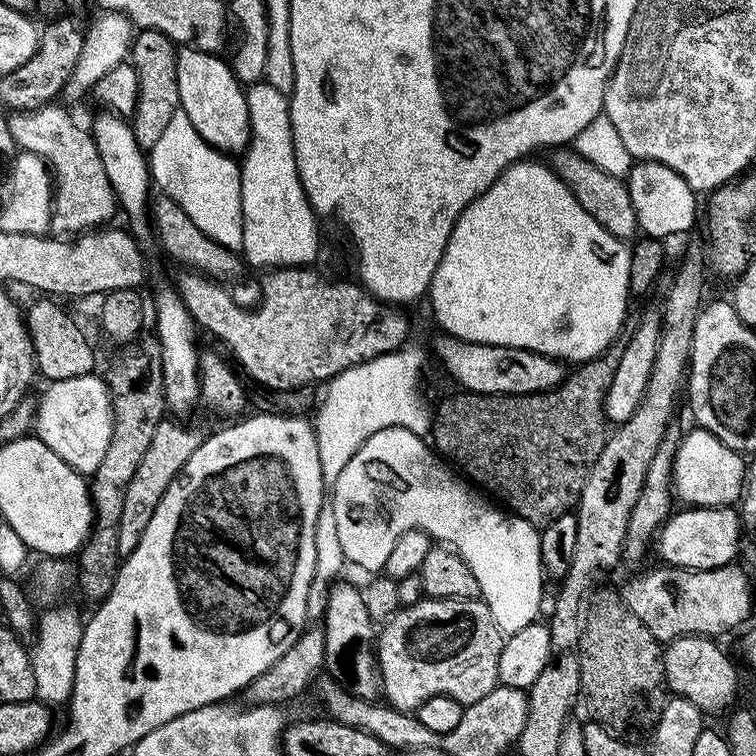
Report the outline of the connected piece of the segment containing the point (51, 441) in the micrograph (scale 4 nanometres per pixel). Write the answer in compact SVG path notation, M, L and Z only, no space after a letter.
M93 374L51 381L36 406L35 435L85 478L98 470L112 433L112 398L107 383L98 377Z

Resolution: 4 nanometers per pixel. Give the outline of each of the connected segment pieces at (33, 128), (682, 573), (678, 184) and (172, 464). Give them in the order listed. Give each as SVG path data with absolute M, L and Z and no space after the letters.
M49 102L45 104L43 108L36 108L32 112L22 112L19 110L13 111L11 115L7 117L8 129L10 130L10 134L14 138L17 149L26 152L33 152L34 155L36 155L38 158L42 158L45 164L47 164L48 166L48 171L54 181L54 195L52 197L52 223L50 225L51 231L56 234L79 234L107 225L109 221L111 221L108 219L110 219L114 214L117 215L118 205L116 202L116 195L114 194L114 190L110 186L110 178L106 178L106 170L102 170L102 158L98 158L98 148L96 146L96 143L94 142L91 131L89 131L89 129L85 127L85 125L83 128L82 125L76 124L75 118L72 117L66 109L59 108L58 105L59 103Z
M735 563L727 564L721 568L711 568L701 572L693 572L691 568L674 568L671 566L659 566L649 572L640 572L628 585L622 589L622 599L626 607L630 609L650 630L654 638L659 642L677 640L679 636L711 636L721 638L731 628L744 624L748 615L752 612L752 592L748 589L750 577L743 567Z
M641 160L631 165L633 168L626 175L630 200L639 220L639 231L648 238L669 238L680 236L692 228L696 220L697 193L670 166L662 166L653 160Z
M171 419L160 421L158 430L154 430L154 438L150 441L150 450L146 450L146 458L142 458L138 470L134 470L134 478L130 478L130 486L126 486L118 542L121 557L129 556L134 546L138 546L146 525L150 523L150 518L154 518L154 510L158 510L158 502L162 502L165 488L170 486L182 466L186 466L190 454L194 454L194 450L198 450L198 446L204 441L205 429L187 428L184 424L175 424Z

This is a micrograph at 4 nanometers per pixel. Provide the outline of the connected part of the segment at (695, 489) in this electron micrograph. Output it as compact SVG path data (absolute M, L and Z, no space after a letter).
M693 427L693 432L676 445L676 457L672 459L672 486L677 501L681 505L695 506L697 508L723 508L732 506L743 497L746 483L746 460L741 453L736 452L730 446L726 446L714 434L710 434L705 428Z

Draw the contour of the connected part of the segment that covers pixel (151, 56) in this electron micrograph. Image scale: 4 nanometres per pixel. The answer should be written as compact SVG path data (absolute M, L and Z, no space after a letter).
M146 28L135 33L130 49L130 62L138 74L138 106L130 117L134 134L141 148L150 150L165 133L166 126L174 112L181 109L178 94L178 66L176 54L178 48L171 38L153 28Z

